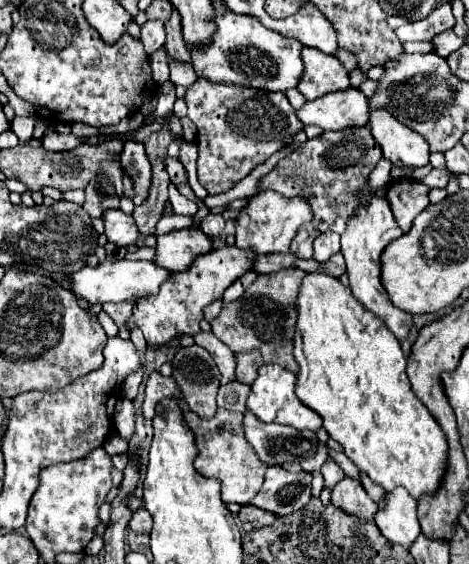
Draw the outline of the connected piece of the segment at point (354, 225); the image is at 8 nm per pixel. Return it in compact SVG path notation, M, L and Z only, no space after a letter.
M373 195L369 205L357 209L357 215L349 219L349 229L341 235L341 253L345 255L347 273L349 273L349 287L355 295L355 299L365 309L369 309L375 317L379 317L395 333L395 337L399 341L405 341L409 337L409 331L413 329L413 315L403 309L397 309L391 303L391 299L387 297L387 291L381 283L381 253L385 251L385 247L393 239L397 239L401 235L403 235L403 231L395 223L387 199L377 199Z

